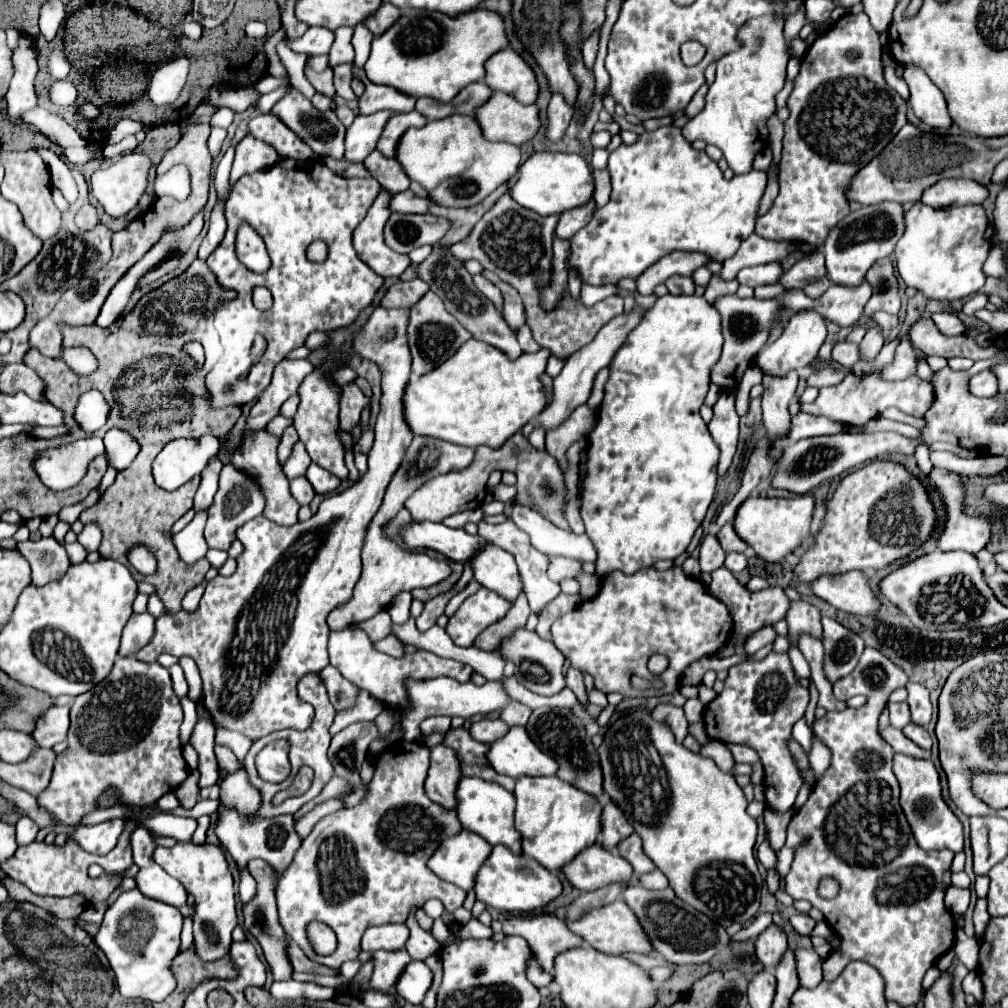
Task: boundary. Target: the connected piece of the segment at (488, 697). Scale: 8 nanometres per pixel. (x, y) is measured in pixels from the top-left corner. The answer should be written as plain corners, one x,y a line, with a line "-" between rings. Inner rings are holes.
412,678
404,680
404,688
408,690
408,706
404,708
400,722
402,722
402,730
404,730
404,740
416,740
420,738
420,722
424,718
430,716
462,716
462,718
470,718
474,714
486,714
492,712
496,708
504,708
510,698
504,692
500,682
486,682
484,686
476,686
474,682
456,682
454,678
432,678
432,680
424,680
424,682
416,682

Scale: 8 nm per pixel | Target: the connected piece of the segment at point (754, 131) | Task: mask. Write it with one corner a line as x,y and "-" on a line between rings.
764,14
740,28
738,38
744,40
744,46
718,60
716,80
706,94
704,110
682,128
686,140
694,142
700,138
706,144
718,146
734,174
750,172
756,152
764,148
758,130
766,130
766,120
776,112
774,96
782,90
786,78
790,56
782,36
784,22
772,16
774,14

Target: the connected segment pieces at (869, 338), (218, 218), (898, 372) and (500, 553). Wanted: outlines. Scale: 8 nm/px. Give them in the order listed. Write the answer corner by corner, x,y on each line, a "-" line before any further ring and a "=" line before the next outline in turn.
872,326
872,328
868,328
864,340
860,342
860,354
862,354
864,360
870,360
870,358
874,358
880,352
882,346
884,346
884,338
882,338
880,328
=
216,204
212,214
210,214
210,230
206,234
206,238
202,240
200,244
200,252
198,252
198,258
200,260
206,260
208,254
212,254
212,250
216,250
216,246
222,242
224,238
224,232
226,232
226,220
224,220
224,206
222,204
=
902,338
894,353
894,362
880,370
886,380
902,380
916,372
916,353
910,341
=
488,544
468,564
474,572
474,580
480,582
484,588
494,590
508,600
516,600
516,596
522,592
514,556
504,552
502,548

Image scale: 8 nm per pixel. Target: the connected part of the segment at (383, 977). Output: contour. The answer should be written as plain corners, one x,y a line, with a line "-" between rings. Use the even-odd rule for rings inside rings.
376,950
370,958
374,962
370,988
374,990
390,990
404,970
404,966
412,960
406,950

